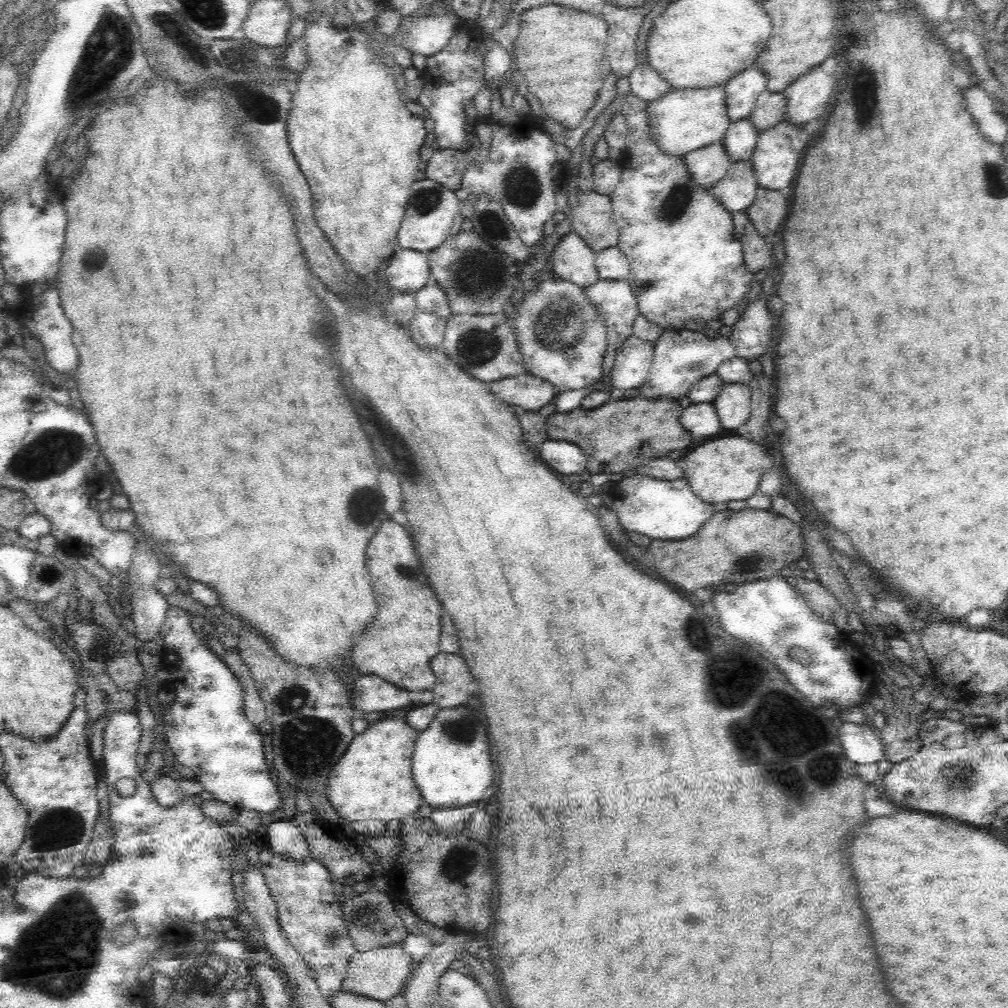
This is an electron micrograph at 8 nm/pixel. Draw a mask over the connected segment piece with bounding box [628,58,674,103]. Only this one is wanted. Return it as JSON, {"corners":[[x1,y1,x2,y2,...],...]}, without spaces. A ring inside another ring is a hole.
{"corners":[[647,58,638,63,628,78,631,94,648,103,674,89,648,64]]}

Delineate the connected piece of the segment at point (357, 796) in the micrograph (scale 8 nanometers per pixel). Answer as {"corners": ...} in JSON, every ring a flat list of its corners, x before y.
{"corners":[[382,718,362,729,328,777,327,799,346,821,374,818,376,822,404,822,418,815,424,800,413,779,411,756,419,731,405,718]]}

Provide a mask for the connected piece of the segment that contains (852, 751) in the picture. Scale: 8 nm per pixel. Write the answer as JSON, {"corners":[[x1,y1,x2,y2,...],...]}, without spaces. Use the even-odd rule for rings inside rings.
{"corners":[[846,722,840,728,840,746,854,764,876,764,885,758,884,743,873,725]]}

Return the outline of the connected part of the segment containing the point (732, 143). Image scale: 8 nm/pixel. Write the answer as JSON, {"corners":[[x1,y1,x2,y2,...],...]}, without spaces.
{"corners":[[749,118,730,121,730,126,722,139,726,152,732,161,750,160,760,134]]}

